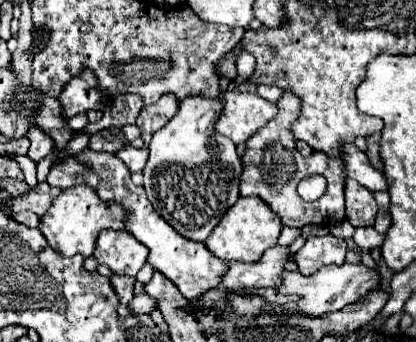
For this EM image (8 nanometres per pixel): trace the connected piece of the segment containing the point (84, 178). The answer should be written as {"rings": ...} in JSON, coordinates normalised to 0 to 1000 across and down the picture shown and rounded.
{"rings":[[[209,430],[190,453],[137,471],[113,512],[113,535],[123,547],[147,547],[147,553],[180,547],[180,541],[214,541],[233,558],[233,570],[248,588],[257,588],[257,594],[272,588],[272,594],[291,599],[300,617],[300,670],[358,728],[353,769],[373,792],[397,804],[416,833],[425,833],[425,845],[435,851],[440,868],[474,874],[498,845],[522,839],[531,810],[541,804],[541,792],[546,792],[541,763],[512,751],[507,734],[498,734],[498,722],[488,711],[454,711],[454,699],[435,699],[435,687],[425,687],[425,675],[416,675],[416,664],[406,664],[406,652],[397,652],[368,617],[368,605],[349,570],[349,553],[329,547],[315,529],[315,500],[281,453],[233,447]]]}

